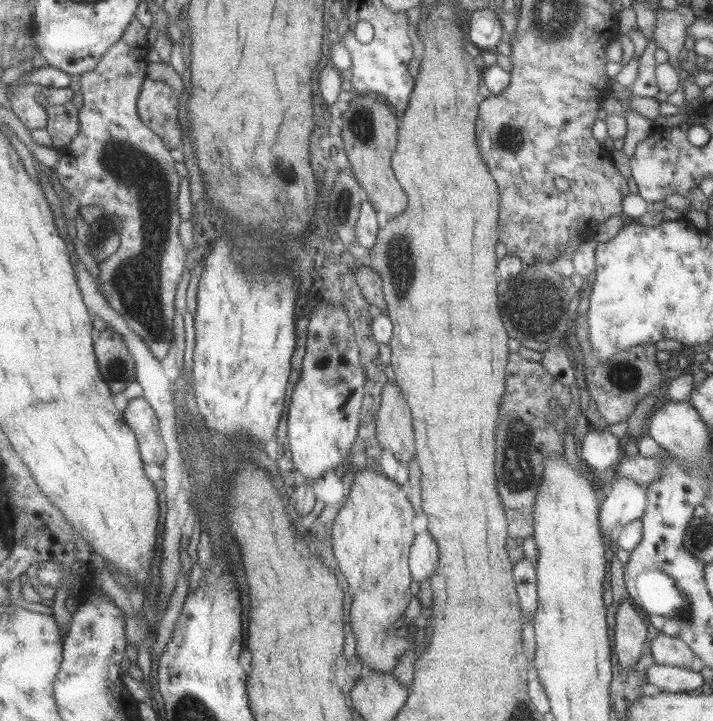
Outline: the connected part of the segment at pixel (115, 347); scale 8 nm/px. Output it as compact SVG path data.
M110 326L96 334L94 342L102 375L114 393L120 393L137 376L137 363L122 334Z

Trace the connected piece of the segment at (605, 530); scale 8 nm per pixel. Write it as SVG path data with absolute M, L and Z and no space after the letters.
M617 478L598 510L599 528L604 542L615 525L623 526L640 519L645 512L644 487L628 478Z

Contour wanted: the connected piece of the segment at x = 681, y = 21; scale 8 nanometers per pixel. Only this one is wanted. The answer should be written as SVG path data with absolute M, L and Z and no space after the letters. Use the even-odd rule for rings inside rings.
M677 5L674 10L667 10L658 7L655 10L655 27L653 28L652 36L655 41L656 48L660 48L667 53L667 62L672 65L674 62L680 62L677 56L679 56L679 50L684 48L683 43L687 37L687 30L689 26L693 24L695 16L693 16L693 11L691 11L690 6Z

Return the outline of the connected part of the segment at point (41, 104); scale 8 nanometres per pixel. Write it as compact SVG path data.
M15 83L9 87L10 107L31 130L48 126L48 106L73 100L71 88Z

